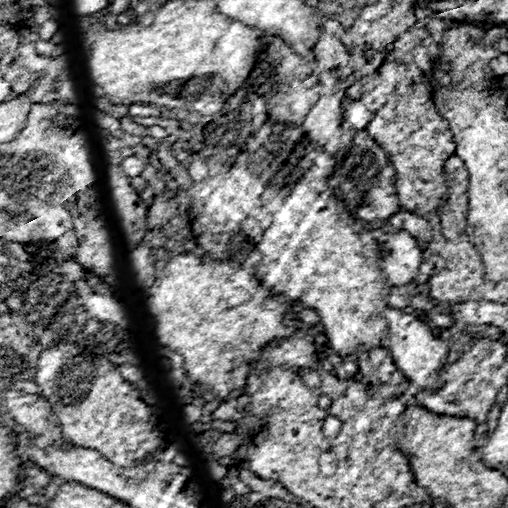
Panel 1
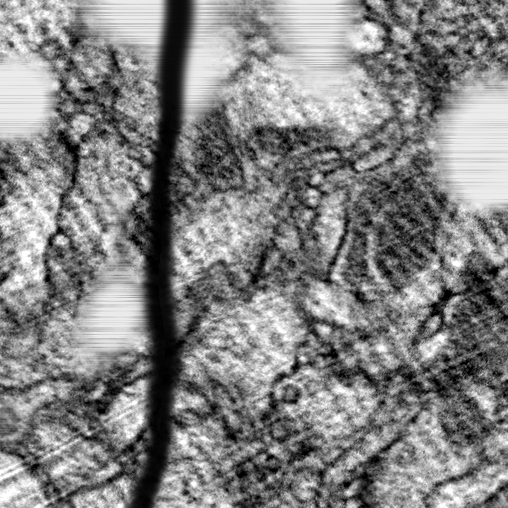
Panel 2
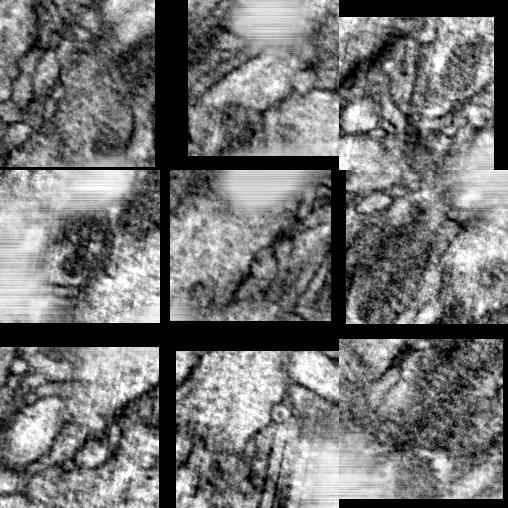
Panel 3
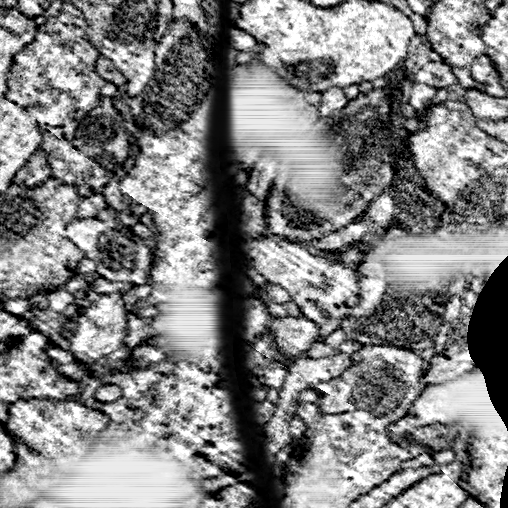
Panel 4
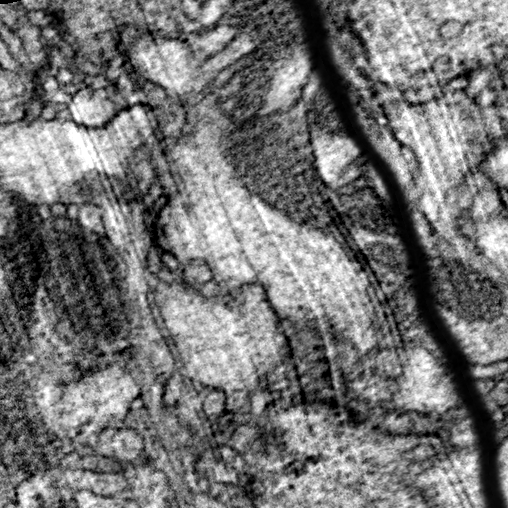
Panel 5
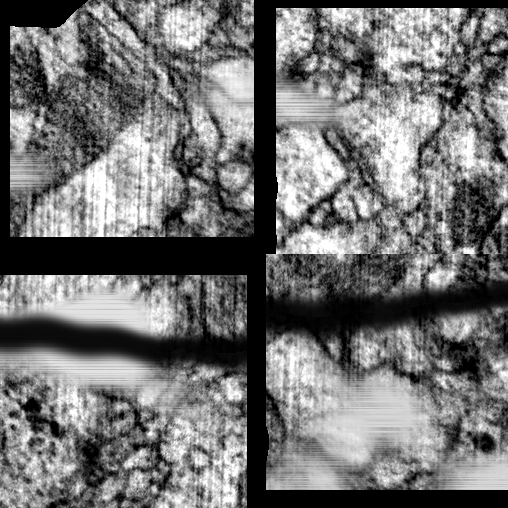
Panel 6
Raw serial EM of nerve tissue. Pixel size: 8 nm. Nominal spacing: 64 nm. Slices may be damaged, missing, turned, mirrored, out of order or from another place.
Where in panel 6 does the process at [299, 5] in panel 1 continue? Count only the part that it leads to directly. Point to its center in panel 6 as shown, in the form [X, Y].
[187, 27]

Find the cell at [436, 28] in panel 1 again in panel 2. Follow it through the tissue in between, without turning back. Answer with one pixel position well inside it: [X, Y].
[75, 85]

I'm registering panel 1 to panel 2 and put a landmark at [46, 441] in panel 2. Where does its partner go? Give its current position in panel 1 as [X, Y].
[494, 360]

